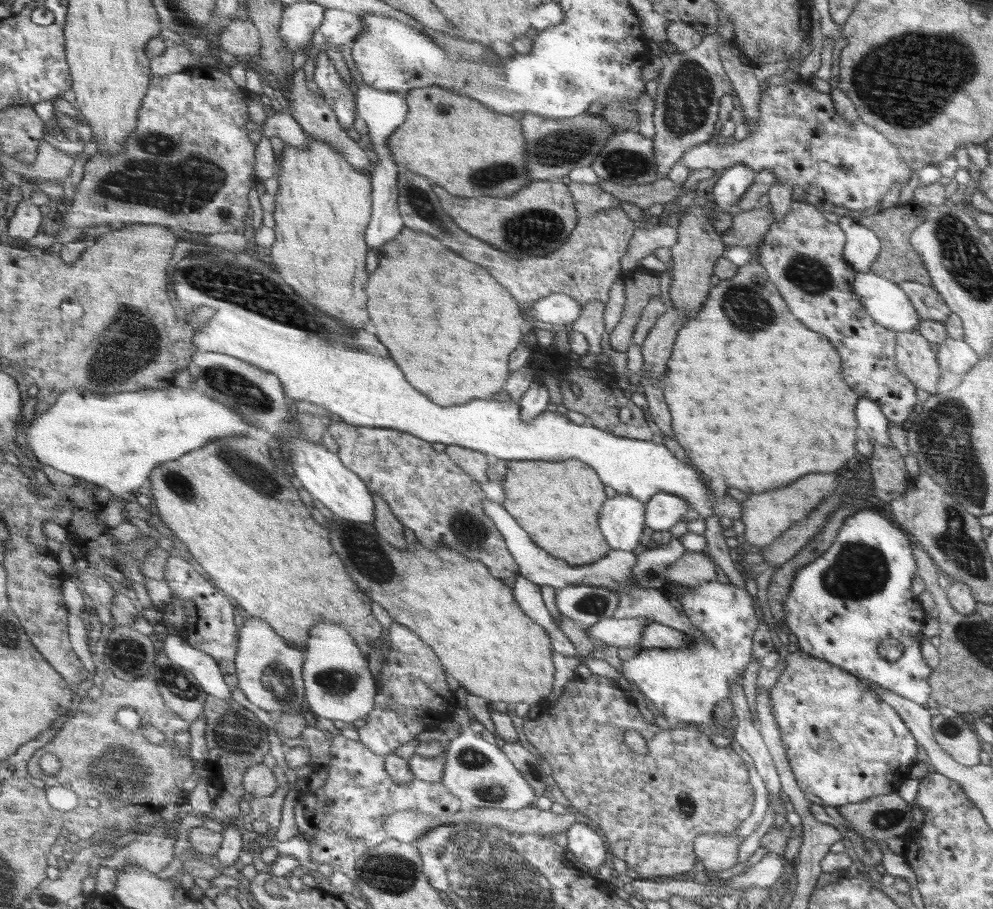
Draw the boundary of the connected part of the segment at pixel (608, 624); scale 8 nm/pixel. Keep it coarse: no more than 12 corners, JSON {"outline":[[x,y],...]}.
{"outline":[[649,616],[600,619],[586,629],[600,646],[640,649]]}

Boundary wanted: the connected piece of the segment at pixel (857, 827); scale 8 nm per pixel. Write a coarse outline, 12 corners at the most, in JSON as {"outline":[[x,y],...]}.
{"outline":[[897,792],[836,810],[866,840],[903,838],[912,804]]}

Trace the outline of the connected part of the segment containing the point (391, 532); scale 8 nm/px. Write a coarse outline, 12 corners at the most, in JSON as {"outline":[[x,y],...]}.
{"outline":[[372,492],[373,526],[392,548],[406,550],[403,524]]}

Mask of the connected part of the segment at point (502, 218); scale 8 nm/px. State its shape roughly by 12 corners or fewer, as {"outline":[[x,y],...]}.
{"outline":[[567,180],[464,198],[436,184],[450,218],[512,256],[566,243],[580,214]]}

